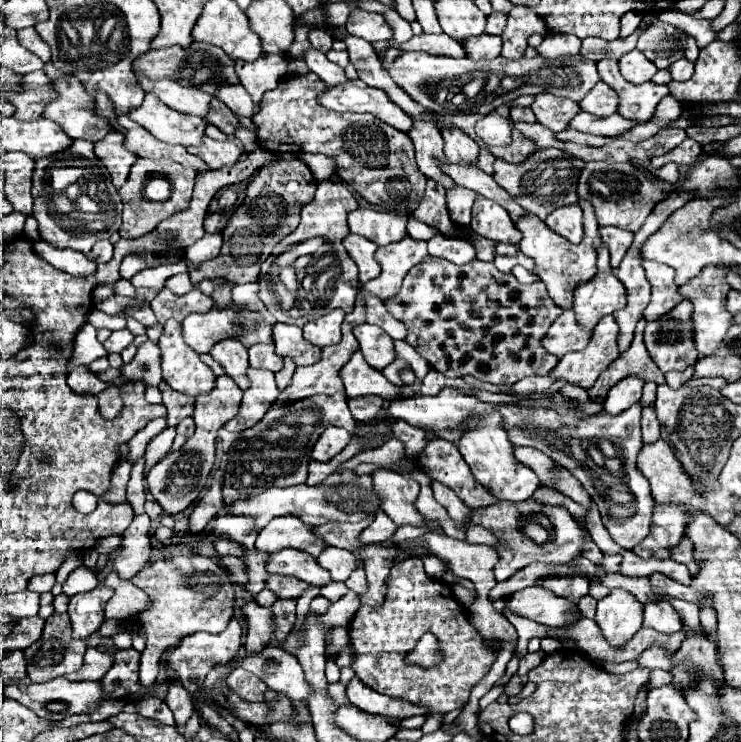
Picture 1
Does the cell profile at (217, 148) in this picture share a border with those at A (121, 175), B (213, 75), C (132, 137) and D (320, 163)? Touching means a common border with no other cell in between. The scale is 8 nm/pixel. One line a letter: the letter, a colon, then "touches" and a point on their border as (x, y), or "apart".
A: apart
B: apart
C: touches (197, 156)
D: apart

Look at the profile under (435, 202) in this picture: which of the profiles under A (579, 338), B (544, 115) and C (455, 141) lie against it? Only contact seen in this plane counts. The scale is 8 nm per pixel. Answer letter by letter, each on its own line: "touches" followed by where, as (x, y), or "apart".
A: apart
B: apart
C: apart

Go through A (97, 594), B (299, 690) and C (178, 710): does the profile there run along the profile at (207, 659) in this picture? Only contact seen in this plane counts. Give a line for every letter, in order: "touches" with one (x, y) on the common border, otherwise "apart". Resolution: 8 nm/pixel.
A: apart
B: touches (223, 664)
C: touches (184, 687)

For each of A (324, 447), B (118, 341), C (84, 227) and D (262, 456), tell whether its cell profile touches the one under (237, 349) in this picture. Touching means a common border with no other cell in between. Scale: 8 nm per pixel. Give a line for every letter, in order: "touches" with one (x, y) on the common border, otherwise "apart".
A: apart
B: apart
C: apart
D: apart

